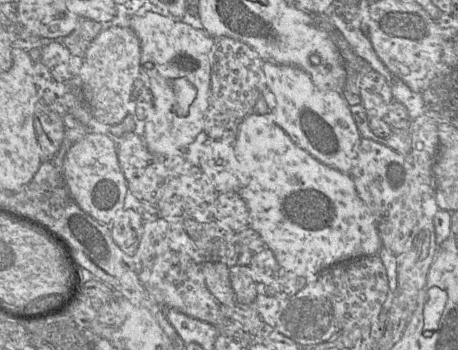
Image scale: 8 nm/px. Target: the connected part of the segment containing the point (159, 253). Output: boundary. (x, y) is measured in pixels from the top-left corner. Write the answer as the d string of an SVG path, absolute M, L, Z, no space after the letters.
M263 62L259 90L269 107L267 114L260 115L252 112L243 119L234 119L231 115L209 107L204 117L203 132L199 134L192 144L184 150L179 150L174 155L157 155L147 149L141 138L141 131L146 122L142 115L137 114L137 111L135 111L135 114L128 114L117 124L103 124L92 117L87 126L89 131L104 134L114 142L119 165L126 178L129 191L140 202L146 202L152 206L152 210L155 209L152 218L143 220L143 234L137 251L133 255L133 267L143 287L149 296L163 308L176 309L190 317L214 326L217 326L223 320L223 314L220 305L207 289L202 266L205 262L224 263L228 249L232 247L230 239L237 232L248 227L254 229L259 233L266 247L273 252L280 268L302 275L306 277L308 282L315 279L322 270L337 263L362 256L378 255L382 246L395 256L400 255L419 220L425 214L428 218L434 218L434 215L439 210L435 200L432 172L439 147L438 122L431 116L423 114L414 120L410 120L408 132L410 134L411 148L406 156L402 156L379 142L363 138L343 94L339 91L319 89L312 82L310 76L298 67Z

